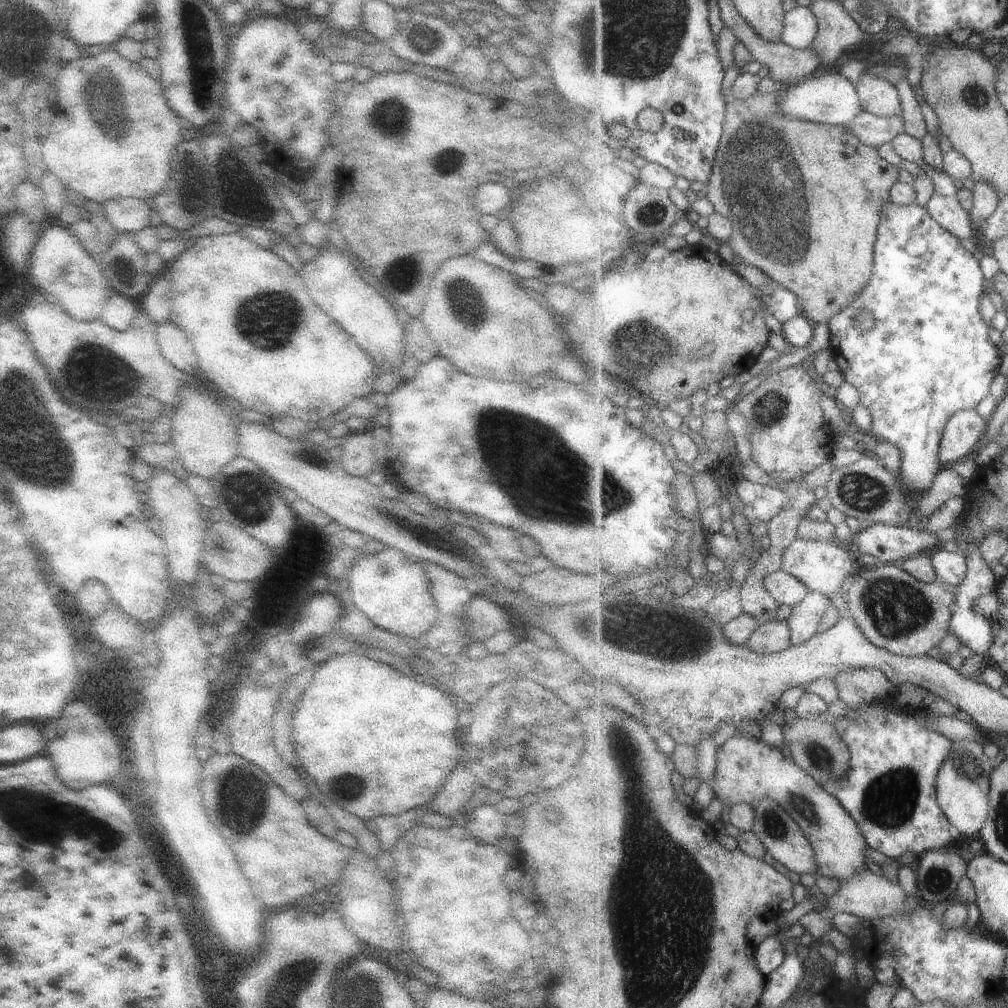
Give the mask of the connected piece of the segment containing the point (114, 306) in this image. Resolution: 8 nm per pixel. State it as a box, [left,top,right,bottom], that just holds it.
[101,293,139,332]

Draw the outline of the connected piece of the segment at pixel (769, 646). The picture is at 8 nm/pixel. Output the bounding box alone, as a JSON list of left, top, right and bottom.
[747,619,793,655]

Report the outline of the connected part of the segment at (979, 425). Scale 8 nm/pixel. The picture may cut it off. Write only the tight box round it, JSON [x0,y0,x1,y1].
[941,409,988,464]

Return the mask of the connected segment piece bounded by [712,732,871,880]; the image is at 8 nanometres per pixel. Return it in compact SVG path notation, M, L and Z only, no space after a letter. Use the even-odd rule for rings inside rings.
M736 732L719 748L717 757L717 776L712 784L717 798L726 806L736 806L738 804L750 804L758 808L760 802L764 800L774 800L778 806L792 816L800 824L800 827L807 832L808 839L815 844L816 851L819 852L820 872L826 876L838 877L840 880L849 879L858 871L868 868L868 851L871 844L867 841L866 835L860 828L859 822L844 808L843 802L813 776L796 760L796 758L786 758L783 750L770 746L760 737L749 735L748 733Z

